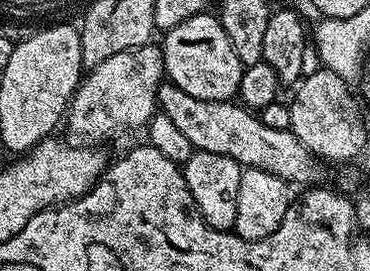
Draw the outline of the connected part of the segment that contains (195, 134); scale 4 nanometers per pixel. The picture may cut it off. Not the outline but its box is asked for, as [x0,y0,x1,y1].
[157,84,322,184]

